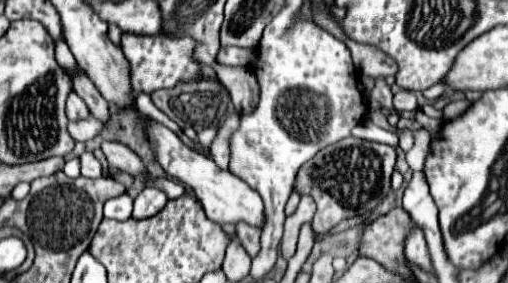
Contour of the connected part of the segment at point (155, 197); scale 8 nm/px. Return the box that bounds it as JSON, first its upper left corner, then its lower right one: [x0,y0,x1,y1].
[134,187,168,219]

